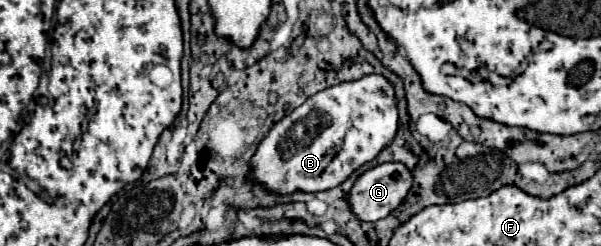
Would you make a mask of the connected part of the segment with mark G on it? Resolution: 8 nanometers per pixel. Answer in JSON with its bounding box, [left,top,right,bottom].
[347,162,413,220]

